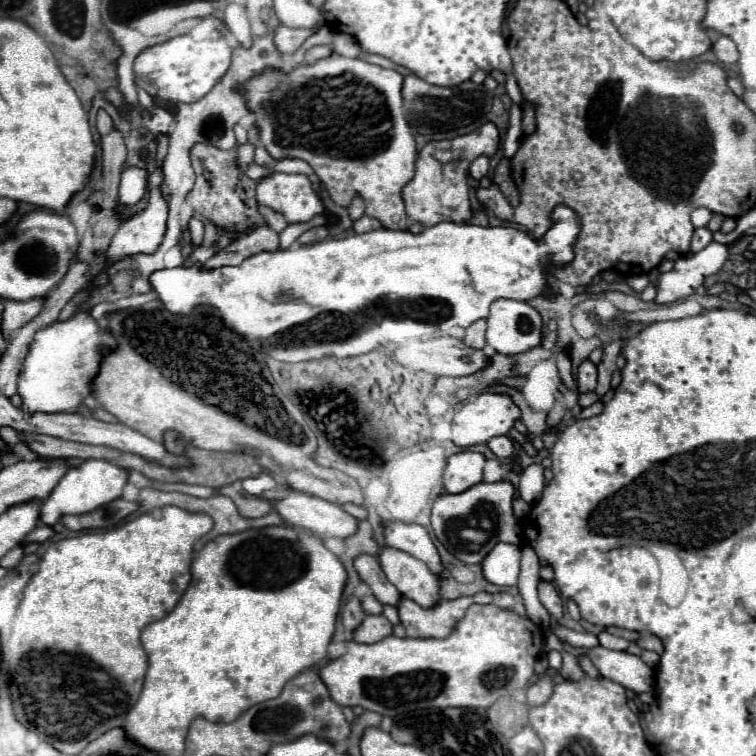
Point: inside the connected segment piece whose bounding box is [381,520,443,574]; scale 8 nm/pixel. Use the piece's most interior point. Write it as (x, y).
(412, 538)

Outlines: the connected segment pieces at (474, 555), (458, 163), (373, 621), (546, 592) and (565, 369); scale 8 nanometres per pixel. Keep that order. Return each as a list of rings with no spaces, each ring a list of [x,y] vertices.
[[[479,482],[459,494],[441,494],[433,502],[431,526],[437,540],[461,562],[479,564],[497,542],[521,544],[521,526],[513,514],[515,488],[511,482]]]
[[[493,122],[485,124],[485,148],[483,148],[483,132],[471,132],[465,136],[457,136],[453,140],[427,142],[419,152],[415,176],[403,186],[403,202],[407,216],[421,222],[423,226],[433,226],[445,220],[457,224],[467,222],[471,218],[471,204],[465,182],[467,168],[475,158],[483,154],[487,158],[493,158],[497,148],[499,148],[499,130]]]
[[[367,614],[363,618],[363,622],[353,630],[353,640],[359,644],[373,644],[373,642],[379,642],[381,638],[389,636],[391,630],[393,630],[393,626],[385,616]]]
[[[539,580],[539,600],[541,600],[541,604],[549,610],[549,614],[555,620],[561,618],[561,614],[563,614],[563,600],[561,600],[557,588],[551,582]]]
[[[557,352],[555,354],[555,360],[557,360],[557,368],[559,368],[559,376],[563,380],[563,384],[569,388],[569,390],[575,390],[577,392],[577,382],[573,380],[571,376],[571,362],[567,358],[565,352]]]

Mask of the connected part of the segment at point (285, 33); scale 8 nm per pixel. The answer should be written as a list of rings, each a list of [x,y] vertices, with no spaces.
[[[279,26],[277,28],[277,34],[275,34],[275,44],[277,48],[283,52],[283,54],[289,54],[289,52],[295,52],[301,42],[311,34],[315,32],[313,30],[301,30],[301,28],[287,28],[287,26]]]

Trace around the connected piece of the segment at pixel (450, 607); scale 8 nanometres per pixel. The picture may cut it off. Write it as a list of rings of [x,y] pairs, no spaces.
[[[479,592],[473,596],[461,596],[455,600],[437,600],[431,608],[421,608],[409,598],[401,598],[397,604],[401,624],[411,638],[445,638],[453,624],[463,618],[471,604],[491,604],[493,596]]]

